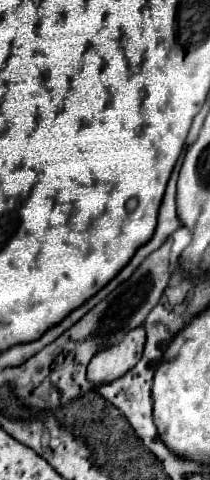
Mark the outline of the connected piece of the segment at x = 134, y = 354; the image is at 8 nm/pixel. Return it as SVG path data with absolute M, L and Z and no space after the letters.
M137 327L125 335L125 339L119 345L113 345L101 353L97 353L89 367L87 367L87 379L95 385L113 383L119 379L119 375L125 375L139 363L143 355L145 345L145 329Z

